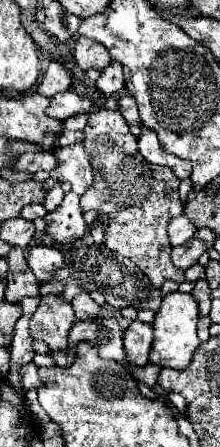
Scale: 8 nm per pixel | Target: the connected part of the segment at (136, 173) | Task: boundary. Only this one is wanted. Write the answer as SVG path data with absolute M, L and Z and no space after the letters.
M97 109L89 115L85 127L85 151L93 167L93 185L81 197L83 211L99 211L109 215L109 233L105 233L105 247L129 257L153 285L173 279L185 281L179 267L171 263L171 245L167 237L169 223L169 193L179 187L179 177L173 169L153 165L137 151L137 139L131 135L119 111Z

